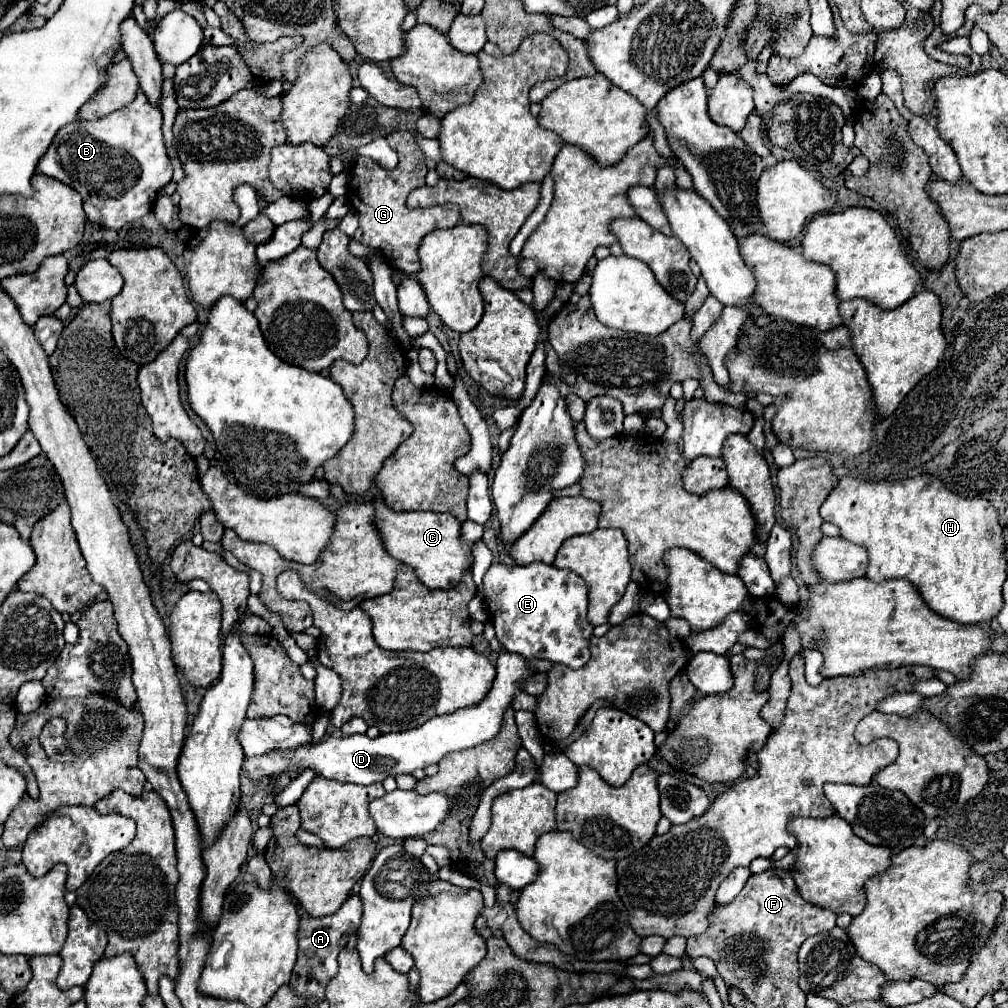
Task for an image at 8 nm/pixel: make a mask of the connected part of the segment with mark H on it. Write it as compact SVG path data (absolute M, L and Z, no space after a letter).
M845 475L821 505L823 521L841 529L841 537L861 545L869 553L867 577L873 581L883 579L909 579L925 603L939 615L959 623L987 623L1003 607L1001 587L1005 583L1005 537L999 525L999 513L981 497L961 497L943 487L939 477L919 475L903 481L865 481Z

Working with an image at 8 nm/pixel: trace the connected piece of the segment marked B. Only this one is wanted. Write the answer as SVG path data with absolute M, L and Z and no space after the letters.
M139 91L133 103L109 113L107 117L101 117L97 121L75 121L55 135L49 151L39 161L37 171L77 189L83 197L87 219L101 225L103 229L117 231L125 223L149 213L155 199L159 197L159 189L163 189L171 181L171 163L165 153L161 135L161 111L147 101L143 91Z

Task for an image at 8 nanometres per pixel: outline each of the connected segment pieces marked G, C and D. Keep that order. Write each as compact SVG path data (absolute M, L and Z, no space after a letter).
M395 131L395 133L387 135L387 141L389 141L391 149L395 149L399 155L397 167L387 171L387 169L381 169L369 157L357 157L353 163L353 169L351 169L347 201L357 211L359 227L363 229L361 241L369 247L379 249L389 267L393 267L397 271L405 271L407 275L415 275L415 273L419 273L417 249L419 249L421 239L435 229L451 229L451 227L459 225L461 213L459 213L459 207L455 207L455 205L409 209L405 203L407 195L413 189L419 189L425 185L425 175L427 175L425 155L419 149L417 137L413 133Z
M381 497L375 499L377 517L375 523L385 541L387 553L417 571L421 583L429 589L451 589L461 583L463 575L471 571L473 565L473 543L461 539L461 521L451 515L431 513L431 511L391 511Z
M509 651L499 653L497 657L497 675L491 691L471 707L463 707L451 715L437 715L423 723L417 729L409 729L403 733L387 733L377 739L369 739L367 735L351 735L351 737L329 737L321 743L313 743L307 747L299 747L295 751L271 751L261 757L245 757L247 775L253 781L277 777L283 771L295 767L311 767L315 775L335 779L339 783L357 783L357 785L373 785L383 781L387 775L411 775L415 769L425 769L427 765L439 763L447 753L463 751L475 745L481 745L489 739L495 739L501 731L503 715L511 709L513 699L523 691L527 679L531 679L535 671L529 667L529 661L523 655L515 655Z

